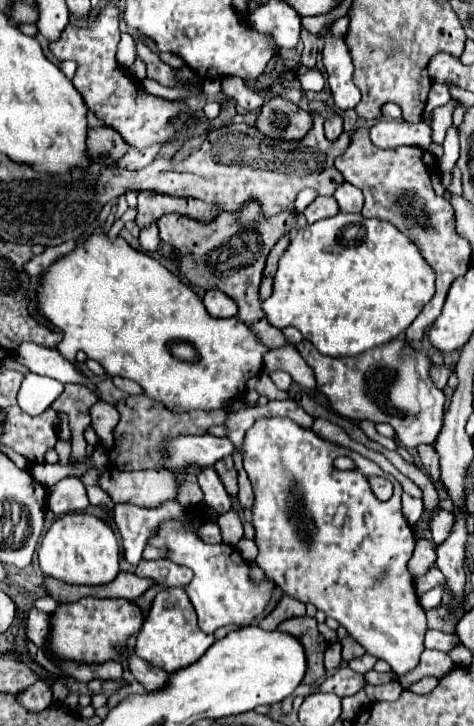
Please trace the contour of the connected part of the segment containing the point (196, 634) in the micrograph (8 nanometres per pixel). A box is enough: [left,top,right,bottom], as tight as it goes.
[136,587,214,673]

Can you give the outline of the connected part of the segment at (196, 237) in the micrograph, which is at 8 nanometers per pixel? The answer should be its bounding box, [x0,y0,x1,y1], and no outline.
[158,207,298,347]

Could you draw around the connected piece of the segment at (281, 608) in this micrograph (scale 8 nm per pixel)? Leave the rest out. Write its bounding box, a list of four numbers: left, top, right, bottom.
[258,597,306,631]

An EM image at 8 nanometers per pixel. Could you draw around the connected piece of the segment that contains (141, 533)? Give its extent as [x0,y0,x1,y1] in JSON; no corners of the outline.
[114,501,186,565]

